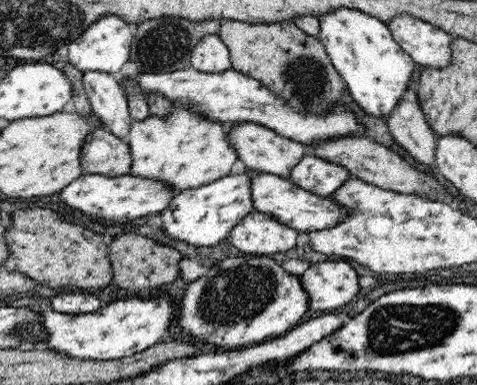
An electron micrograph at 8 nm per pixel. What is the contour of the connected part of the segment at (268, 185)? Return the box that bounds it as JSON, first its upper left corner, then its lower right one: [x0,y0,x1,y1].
[250,172,346,232]

